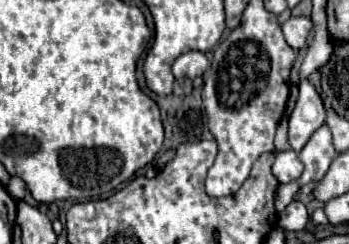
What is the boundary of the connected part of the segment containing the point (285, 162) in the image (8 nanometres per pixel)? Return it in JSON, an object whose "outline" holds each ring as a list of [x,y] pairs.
{"outline":[[[293,150],[277,152],[275,164],[273,164],[273,176],[281,184],[297,180],[301,176],[301,172],[303,172],[303,164],[299,164],[299,158],[297,158],[297,154]]]}

